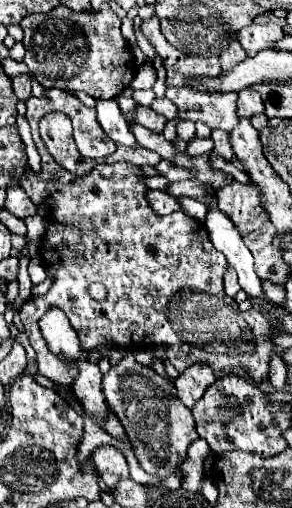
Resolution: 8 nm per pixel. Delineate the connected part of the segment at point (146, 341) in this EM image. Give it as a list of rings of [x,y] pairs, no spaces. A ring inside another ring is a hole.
[[[62,89],[44,91],[40,97],[30,97],[26,101],[26,119],[34,133],[34,141],[38,145],[38,153],[42,157],[42,173],[36,175],[28,169],[20,177],[20,185],[26,189],[28,197],[38,205],[42,197],[48,197],[48,207],[52,213],[46,215],[48,225],[44,239],[40,243],[42,251],[40,257],[46,265],[46,271],[54,275],[54,285],[50,287],[48,295],[34,297],[26,301],[20,309],[22,323],[26,327],[26,335],[30,345],[36,351],[38,371],[48,379],[70,385],[76,377],[76,369],[66,367],[64,359],[50,353],[40,329],[38,319],[46,313],[48,307],[60,307],[66,317],[70,319],[72,327],[80,335],[80,343],[86,351],[96,349],[98,345],[112,345],[112,347],[132,347],[132,349],[148,349],[152,345],[166,345],[168,347],[168,361],[182,373],[188,365],[194,363],[208,363],[214,373],[224,373],[234,367],[242,367],[254,381],[262,381],[268,377],[268,361],[272,355],[272,319],[262,315],[260,311],[240,311],[238,303],[224,293],[222,277],[228,269],[226,257],[214,249],[212,241],[208,241],[208,231],[196,219],[186,213],[172,213],[162,217],[152,211],[146,201],[146,187],[142,187],[142,171],[130,163],[112,163],[112,165],[96,165],[88,175],[78,177],[68,169],[56,165],[44,143],[40,141],[38,121],[46,113],[54,109],[90,109],[90,121],[96,119],[94,107],[86,107],[76,95],[70,95]],[[92,281],[100,281],[108,295],[104,301],[94,301],[88,295],[88,285]]]

